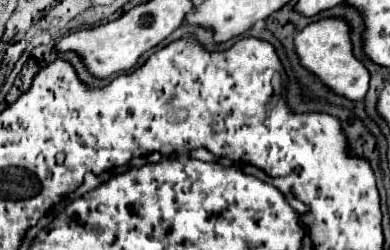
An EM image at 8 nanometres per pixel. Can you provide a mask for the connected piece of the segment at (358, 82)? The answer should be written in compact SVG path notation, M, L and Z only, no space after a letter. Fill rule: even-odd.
M338 16L322 18L316 22L310 22L304 30L300 30L294 38L294 44L296 44L296 52L300 56L300 62L310 72L320 76L320 80L332 92L342 94L350 100L360 100L366 96L366 92L370 88L370 72L364 66L364 62L354 56L350 32L352 32L352 26L346 18L338 18Z

